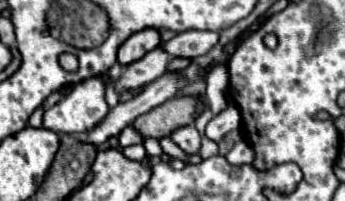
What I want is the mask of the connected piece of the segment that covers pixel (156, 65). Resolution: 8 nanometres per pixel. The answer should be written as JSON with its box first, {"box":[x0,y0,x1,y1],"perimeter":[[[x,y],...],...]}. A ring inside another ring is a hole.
{"box":[117,45,171,91],"perimeter":[[[163,45],[155,47],[145,57],[133,61],[127,67],[123,77],[117,81],[117,89],[127,91],[127,89],[139,89],[153,83],[157,77],[161,77],[167,71],[169,61],[171,61],[171,55],[163,49]]]}

